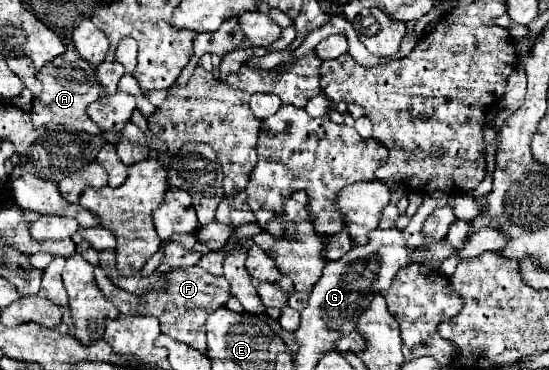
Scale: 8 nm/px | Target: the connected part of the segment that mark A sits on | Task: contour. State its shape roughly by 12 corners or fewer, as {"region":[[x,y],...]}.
{"region":[[65,51],[39,71],[33,125],[101,135],[85,113],[101,87],[95,65]]}

